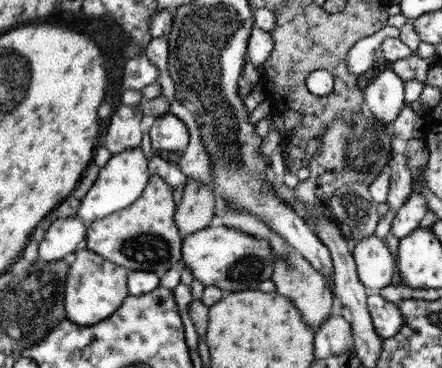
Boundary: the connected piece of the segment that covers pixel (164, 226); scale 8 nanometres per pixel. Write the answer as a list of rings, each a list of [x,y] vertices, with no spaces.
[[[151,174],[143,194],[131,206],[89,223],[85,249],[128,271],[146,271],[162,278],[174,263],[180,261],[180,255],[184,257],[182,237],[174,223],[177,206],[172,190],[174,187],[162,176]]]

